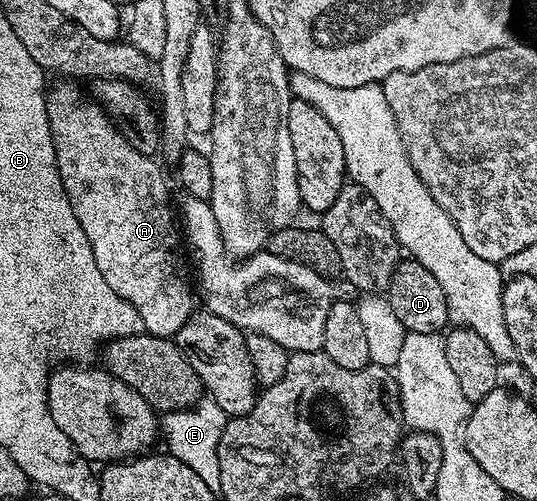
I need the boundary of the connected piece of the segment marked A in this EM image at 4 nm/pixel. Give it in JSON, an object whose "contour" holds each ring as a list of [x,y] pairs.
{"contour":[[[58,82],[46,93],[46,113],[50,133],[54,135],[56,166],[60,182],[64,182],[68,202],[72,202],[72,214],[76,214],[76,222],[80,222],[84,234],[88,234],[88,246],[92,246],[92,258],[96,258],[96,266],[100,266],[104,282],[108,282],[117,296],[134,307],[142,320],[142,328],[154,336],[177,337],[180,326],[184,326],[196,311],[196,296],[194,292],[190,293],[192,280],[190,276],[186,277],[182,260],[178,257],[180,232],[176,227],[175,209],[170,209],[166,180],[151,157],[141,156],[126,141],[101,103],[86,104],[78,88],[81,87],[74,82]]]}

